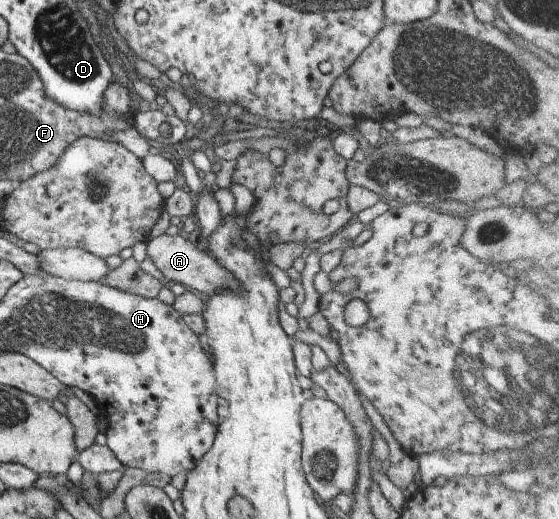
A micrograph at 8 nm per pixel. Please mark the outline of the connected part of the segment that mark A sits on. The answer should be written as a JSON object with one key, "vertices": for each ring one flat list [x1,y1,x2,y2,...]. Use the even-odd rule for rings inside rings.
{"vertices":[[160,235,145,241,145,256,162,274,166,285,179,283,181,286,194,290,203,297,211,295,222,289,230,289,239,293,239,285,233,280,232,275,219,265,207,252,203,252,194,246,194,242,175,235]]}

